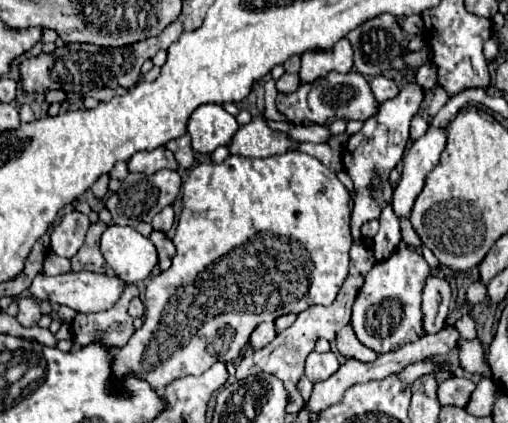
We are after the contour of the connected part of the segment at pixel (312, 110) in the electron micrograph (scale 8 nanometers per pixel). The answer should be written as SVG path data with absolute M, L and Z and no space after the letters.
M329 72L327 76L321 76L317 80L313 80L311 84L301 84L301 88L289 98L287 96L287 104L279 104L279 108L283 108L283 112L293 112L297 120L293 122L301 122L301 124L327 124L333 120L367 120L369 116L373 116L377 112L377 102L373 98L373 92L369 88L369 82L359 74L359 72L347 72L347 74L337 74L337 72Z

